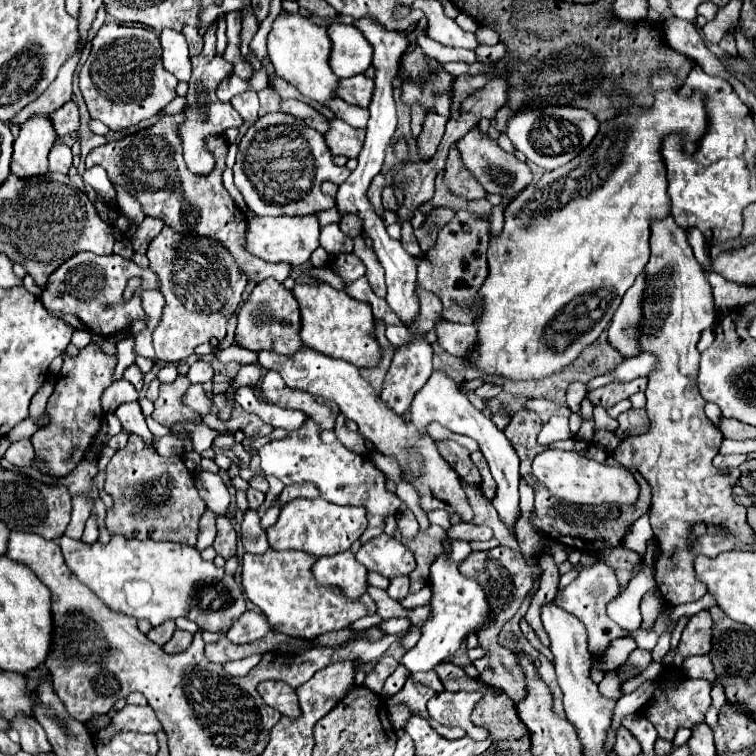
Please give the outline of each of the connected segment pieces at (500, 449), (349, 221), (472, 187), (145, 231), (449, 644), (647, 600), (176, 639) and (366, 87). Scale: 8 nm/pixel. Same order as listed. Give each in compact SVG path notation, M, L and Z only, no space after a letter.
M433 371L429 381L415 395L413 405L411 405L411 423L419 431L423 431L425 425L429 425L431 421L441 423L443 427L447 427L453 433L473 437L481 445L481 453L485 455L485 459L491 467L493 479L497 483L497 493L495 493L495 499L493 499L493 507L497 509L499 519L505 523L505 527L515 537L515 521L521 515L521 511L519 511L519 491L517 491L517 485L519 485L519 457L517 457L513 445L509 443L509 439L491 423L491 419L487 415L483 415L481 411L477 411L471 405L467 395L461 393L459 385L445 371Z
M354 214L345 215L339 224L340 229L350 238L355 238L362 233L362 221Z
M455 143L449 149L449 157L447 157L447 165L445 165L445 184L449 190L457 196L467 200L477 200L485 197L485 190L473 179L473 175L463 167L459 149L455 147Z
M145 217L143 223L137 227L135 235L131 237L131 243L133 243L133 249L135 253L145 253L147 251L147 245L151 243L151 239L163 229L163 221L157 219L157 217Z
M449 539L449 549L443 549L443 553L435 559L431 565L431 587L433 587L433 599L431 599L431 617L421 629L419 643L407 651L401 659L401 665L407 667L409 673L415 671L431 671L435 665L439 665L443 659L449 659L457 653L461 643L473 633L477 635L483 627L493 623L493 611L487 605L487 597L483 587L471 579L465 577L459 571L459 563L471 553L471 547L467 541L461 539Z
M651 589L651 591L647 591L647 595L643 595L643 599L641 599L641 613L643 613L641 629L647 629L647 631L653 629L655 619L661 613L661 607L663 607L663 597L659 595L657 589Z
M175 629L171 641L163 645L163 651L165 653L181 653L181 651L185 651L191 645L191 639L193 639L191 633L181 631L181 629Z
M355 75L349 79L339 79L337 97L357 105L357 107L369 107L371 95L373 95L373 79L367 79L365 75Z

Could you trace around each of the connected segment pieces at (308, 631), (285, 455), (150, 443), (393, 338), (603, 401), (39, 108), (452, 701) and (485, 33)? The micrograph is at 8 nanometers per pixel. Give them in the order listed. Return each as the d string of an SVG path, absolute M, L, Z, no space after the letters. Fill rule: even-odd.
M267 549L267 553L263 555L251 555L251 553L243 555L241 577L243 577L245 595L253 605L261 609L263 615L267 615L267 621L273 631L283 633L287 637L309 641L327 631L349 627L351 621L357 621L359 617L365 617L365 615L373 615L377 611L375 601L367 593L363 593L359 599L343 599L343 591L339 591L337 587L319 587L315 583L315 577L311 575L311 567L316 559L315 555L305 555L305 551L275 551L275 549Z
M307 417L301 429L289 431L283 439L271 439L267 445L259 449L261 455L261 469L269 475L279 477L285 485L291 483L315 483L321 489L321 497L336 505L365 507L369 511L369 525L360 537L362 543L383 533L385 517L395 515L401 499L387 491L385 475L377 469L377 465L363 455L357 455L345 449L339 441L323 443L321 441L321 427Z
M137 401L121 405L115 413L117 413L117 417L119 417L119 421L127 433L135 433L137 437L143 439L143 443L147 443L147 447L155 447L155 435L147 429L145 415L143 415Z
M391 325L391 327L387 327L387 339L389 339L389 343L391 345L395 345L395 347L399 347L403 341L407 341L411 335L409 335L409 331L407 331L407 327L405 325Z
M647 377L633 379L631 383L609 383L601 389L589 391L587 399L593 405L603 405L603 407L611 409L615 403L619 403L623 399L629 399L635 391L645 391L645 387L647 387Z
M73 55L59 69L59 77L47 87L47 91L43 95L39 95L33 103L29 103L27 107L23 107L23 111L19 111L13 119L9 119L7 125L21 127L27 119L31 119L35 115L49 115L55 109L59 109L63 103L71 101L71 81L73 81L73 71L75 71L77 61L79 61L79 55Z
M443 691L441 695L433 697L427 703L427 709L429 709L429 715L433 719L437 719L441 725L461 727L467 731L467 737L471 737L471 739L485 739L489 735L487 729L483 729L471 721L471 713L483 695L485 695L483 691L475 691L475 693Z
M479 27L475 31L475 35L477 35L477 41L481 45L495 45L495 43L499 43L499 35L493 29L489 29L489 27Z

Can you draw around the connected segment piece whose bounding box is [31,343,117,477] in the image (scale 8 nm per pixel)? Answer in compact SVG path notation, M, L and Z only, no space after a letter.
M89 343L75 357L63 353L63 367L59 373L59 381L47 401L51 423L31 435L31 443L35 447L35 459L43 459L43 471L41 471L43 475L49 477L69 475L85 457L87 449L93 447L105 415L101 407L101 395L113 383L115 365L117 357L107 355L95 343Z

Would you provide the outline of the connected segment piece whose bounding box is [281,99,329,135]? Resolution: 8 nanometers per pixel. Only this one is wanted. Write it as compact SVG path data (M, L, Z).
M285 99L285 101L281 103L281 111L291 113L293 117L301 119L301 121L307 123L309 127L317 129L321 135L327 133L327 123L329 123L329 121L325 119L325 115L323 115L321 111L317 111L315 107L303 103L303 101L297 101L297 99Z

